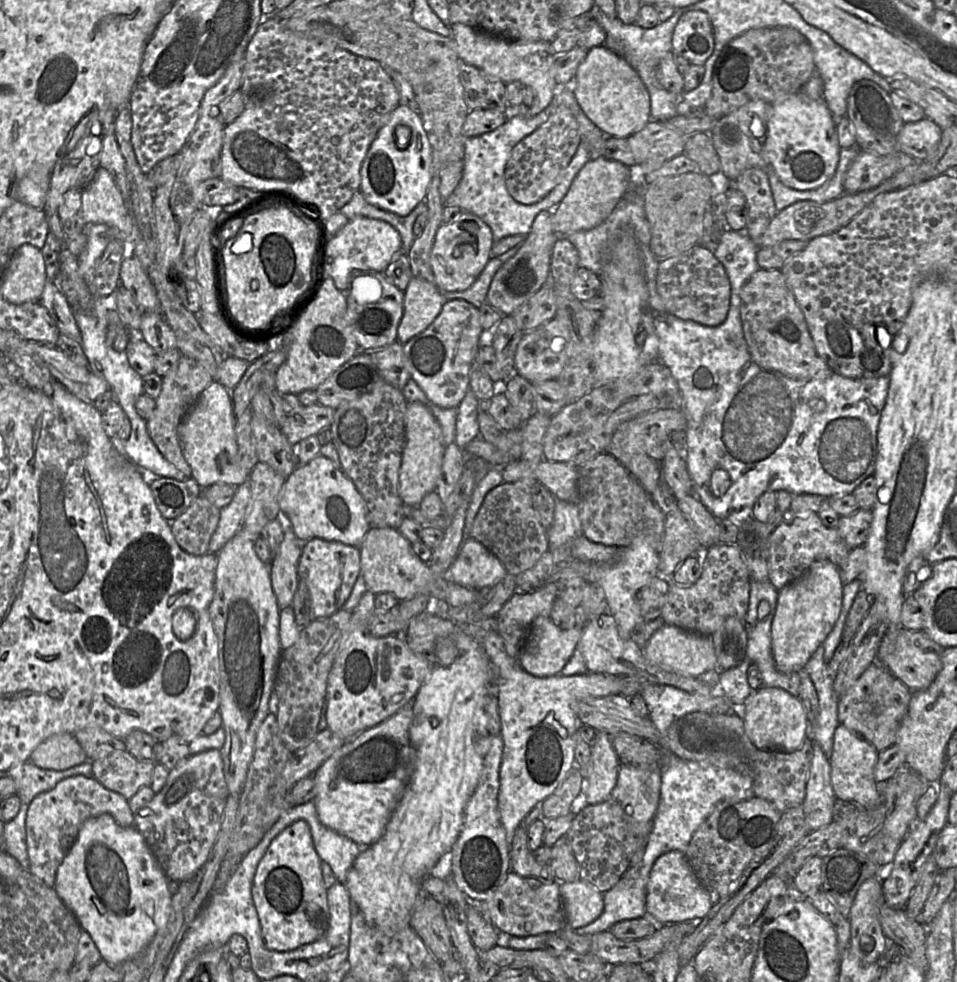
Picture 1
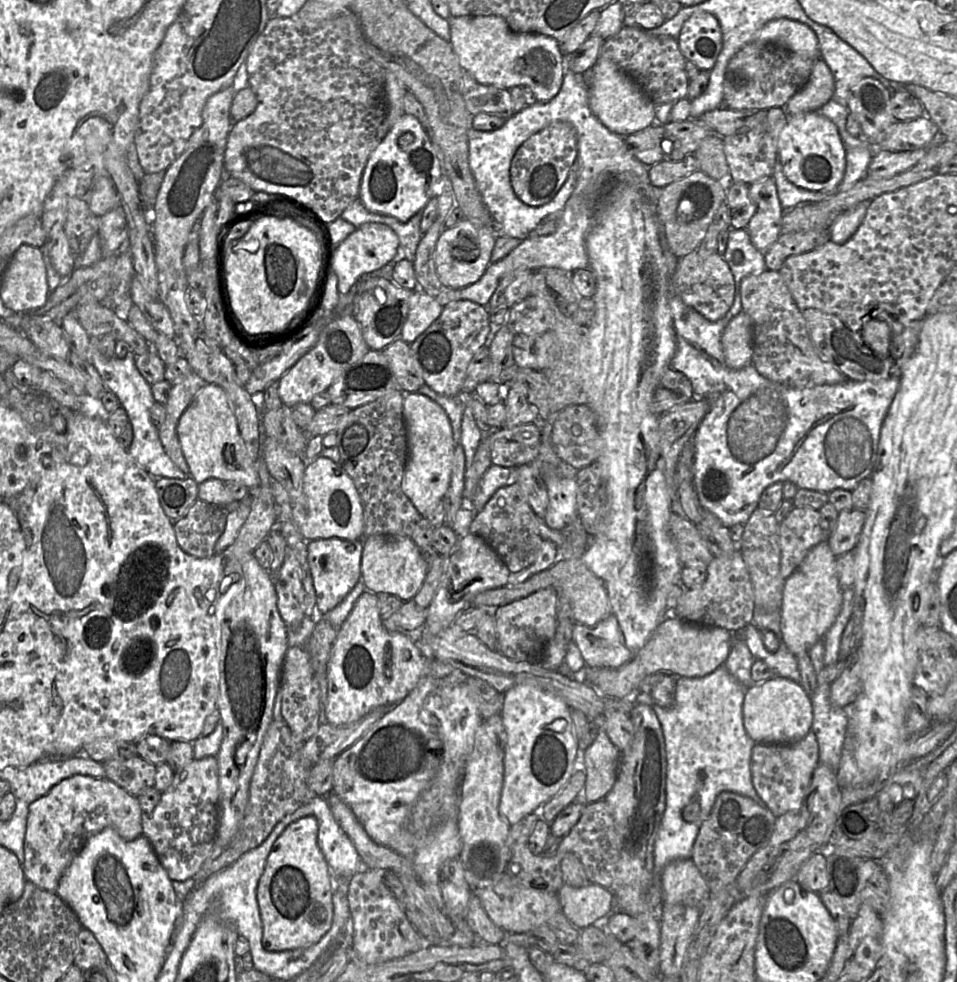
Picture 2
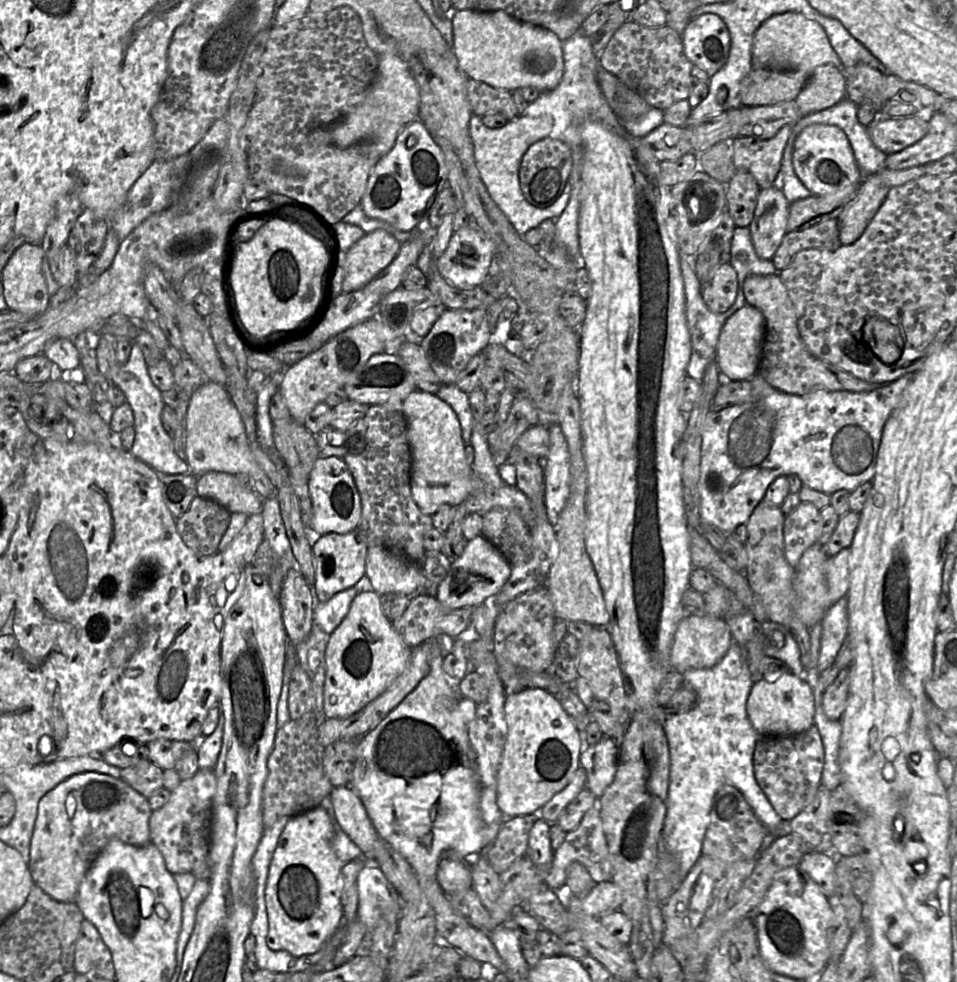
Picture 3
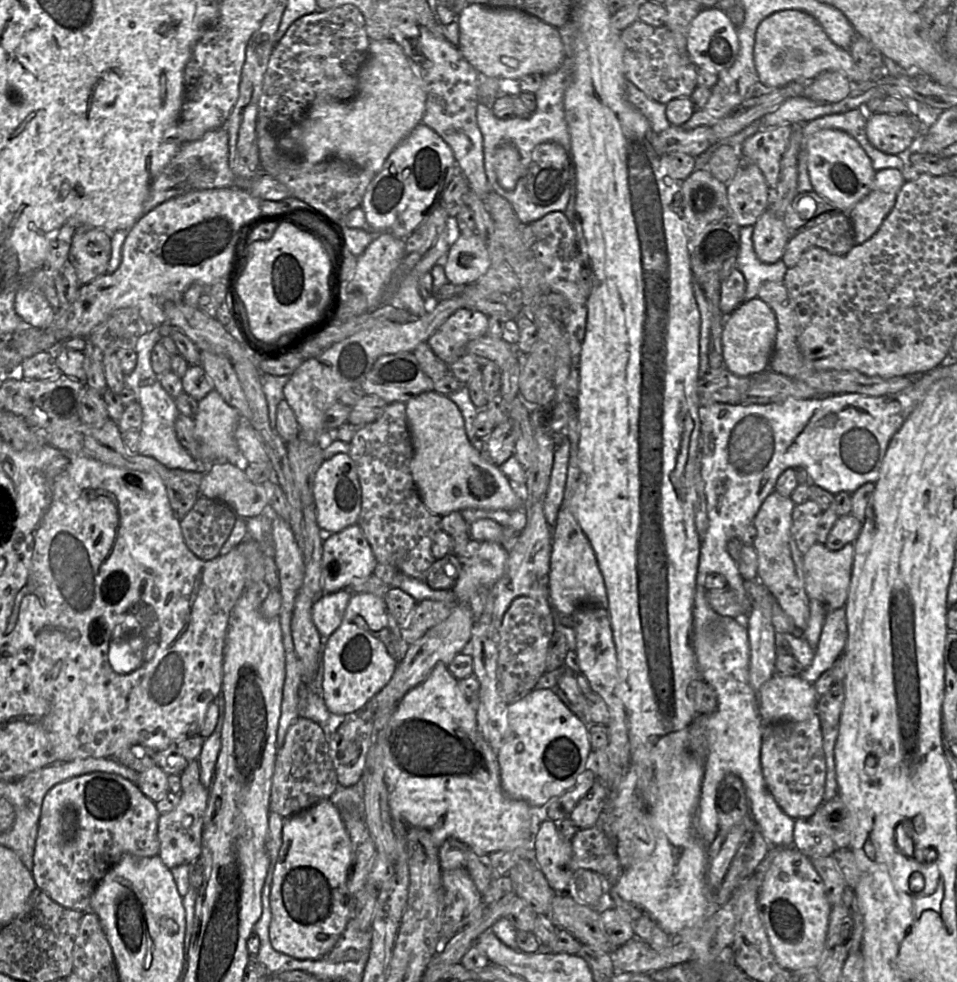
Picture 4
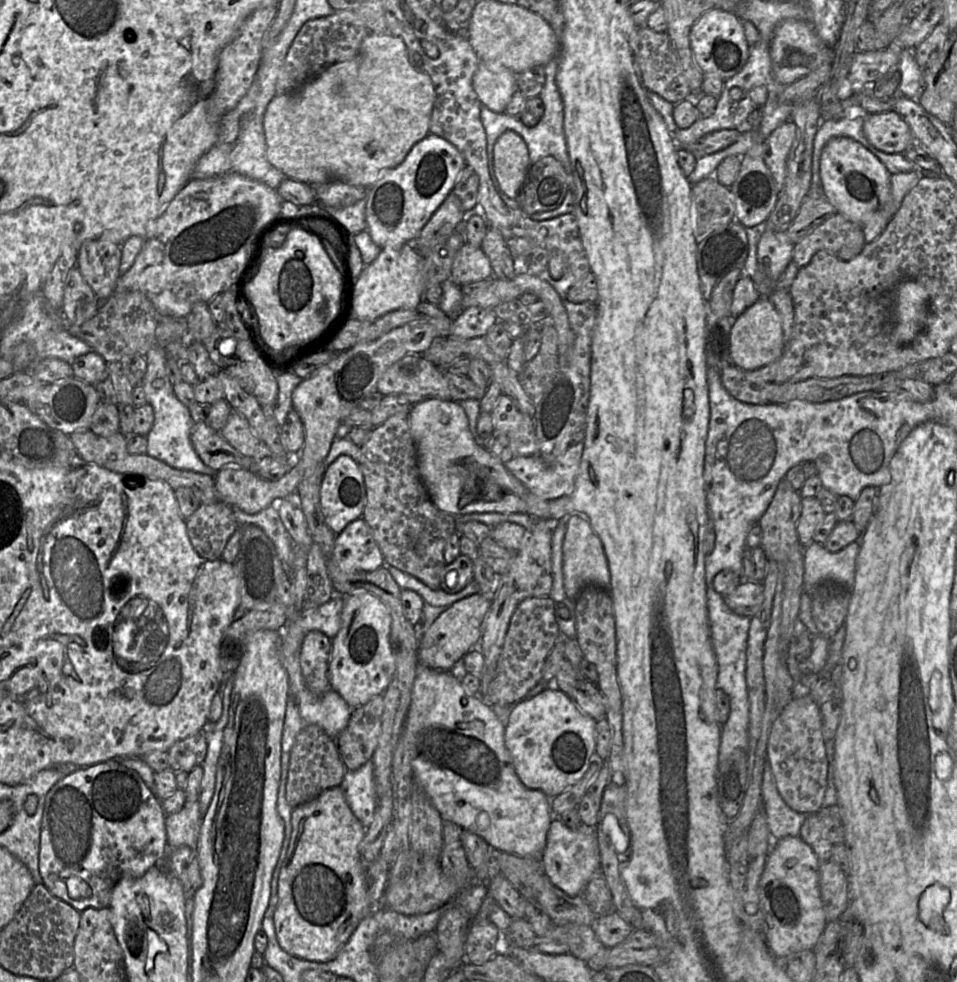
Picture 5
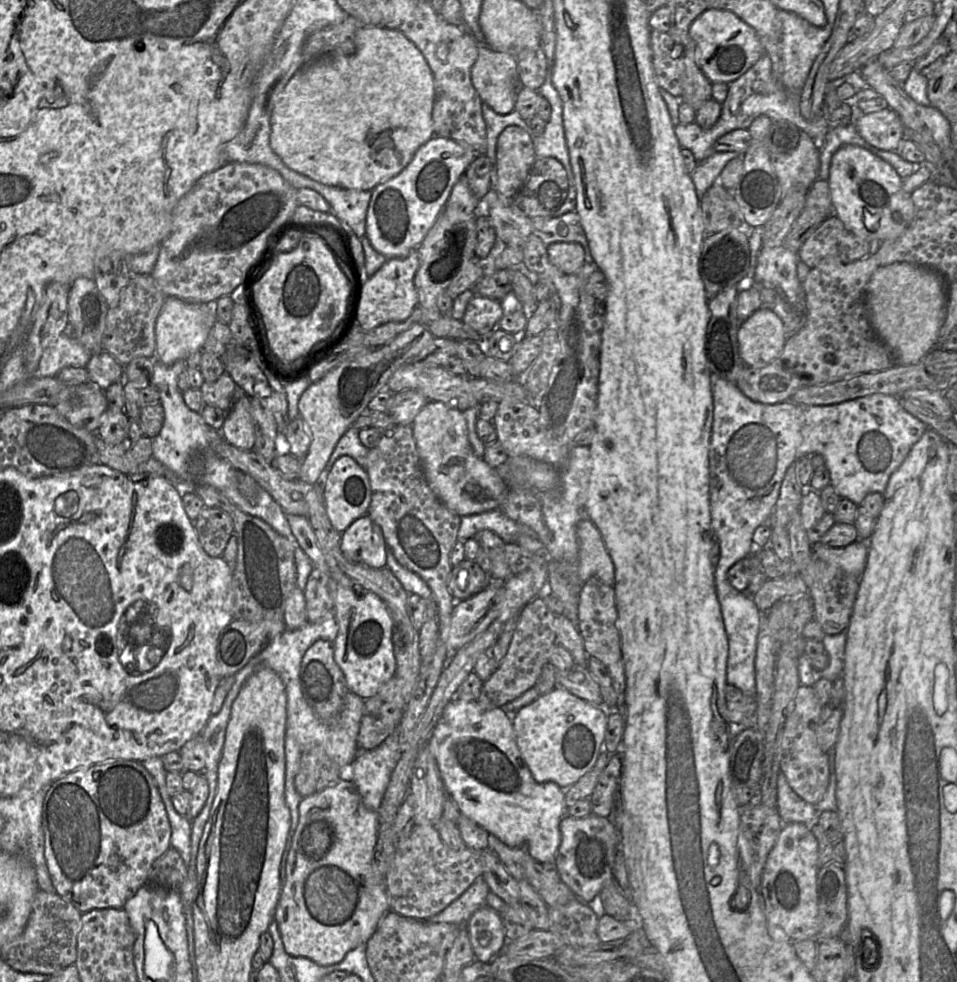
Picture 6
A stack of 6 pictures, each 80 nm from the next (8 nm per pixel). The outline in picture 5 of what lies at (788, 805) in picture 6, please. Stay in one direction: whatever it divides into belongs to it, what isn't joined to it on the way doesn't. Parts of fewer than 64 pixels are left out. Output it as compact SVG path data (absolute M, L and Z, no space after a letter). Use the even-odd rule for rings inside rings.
M767 761L763 774L762 803L772 839L780 840L788 836L799 836L801 827L811 814L791 809L778 791L771 766Z

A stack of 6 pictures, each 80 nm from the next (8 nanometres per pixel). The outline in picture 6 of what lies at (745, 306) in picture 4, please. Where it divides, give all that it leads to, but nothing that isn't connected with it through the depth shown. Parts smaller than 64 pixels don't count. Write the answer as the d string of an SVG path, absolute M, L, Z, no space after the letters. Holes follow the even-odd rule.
M762 306L738 330L739 354L747 367L763 367L775 360L786 343L782 320Z

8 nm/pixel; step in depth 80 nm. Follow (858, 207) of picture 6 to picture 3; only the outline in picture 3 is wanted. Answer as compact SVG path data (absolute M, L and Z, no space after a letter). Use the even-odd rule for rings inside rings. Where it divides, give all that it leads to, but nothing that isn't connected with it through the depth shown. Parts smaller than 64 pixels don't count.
M811 124L796 137L792 165L799 180L815 195L853 191L861 183L861 173L847 135L836 125Z

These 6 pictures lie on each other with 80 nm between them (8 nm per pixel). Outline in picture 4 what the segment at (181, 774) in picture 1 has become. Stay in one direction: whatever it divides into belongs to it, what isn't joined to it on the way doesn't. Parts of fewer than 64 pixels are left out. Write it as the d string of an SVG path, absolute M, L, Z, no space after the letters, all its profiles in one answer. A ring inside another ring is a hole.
M200 782L180 792L179 795L178 805L172 811L160 814L158 820L159 856L170 870L182 864L189 865L201 856L204 815L210 788Z

